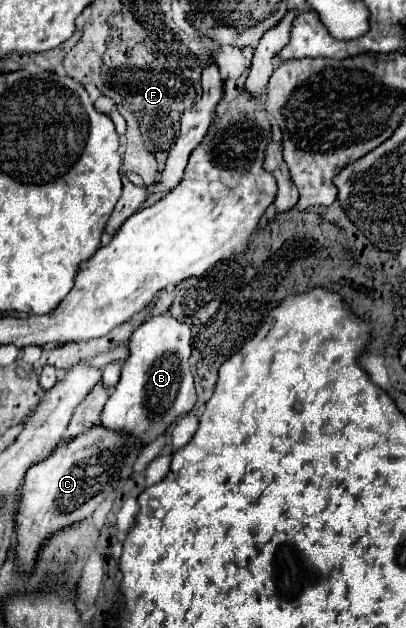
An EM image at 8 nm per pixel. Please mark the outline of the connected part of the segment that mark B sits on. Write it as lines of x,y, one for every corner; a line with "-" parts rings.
169,311
147,317
129,339
129,357
121,369
121,381
111,393
101,423
109,429
125,429
151,443
163,433
179,415
193,409
197,397
193,375
189,373
191,333
189,325
175,319

